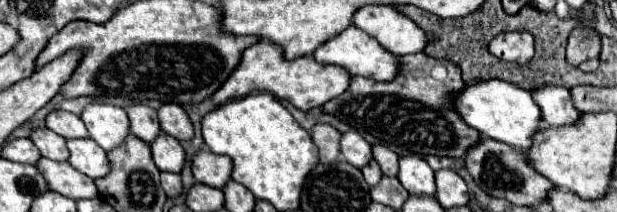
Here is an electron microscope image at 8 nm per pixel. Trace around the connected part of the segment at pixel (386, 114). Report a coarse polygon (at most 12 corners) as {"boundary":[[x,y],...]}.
{"boundary":[[418,52],[352,76],[324,112],[414,154],[464,158],[478,130],[458,66]]}

